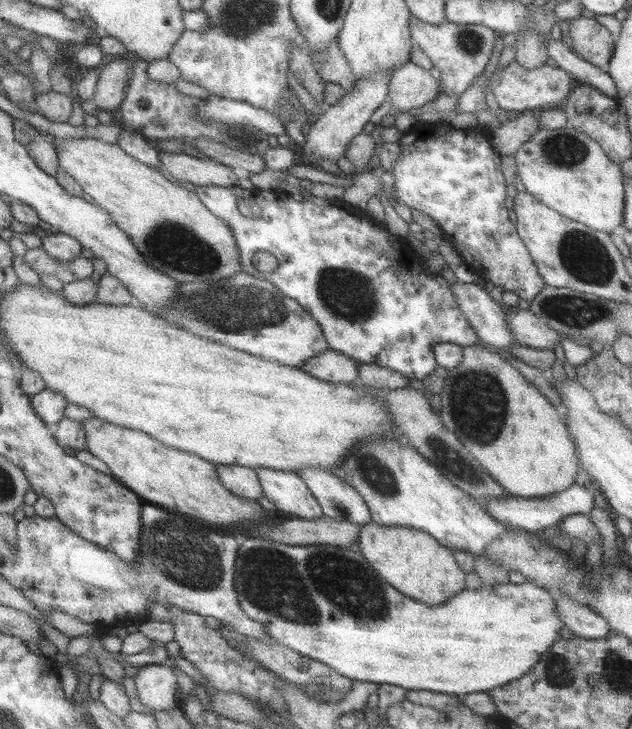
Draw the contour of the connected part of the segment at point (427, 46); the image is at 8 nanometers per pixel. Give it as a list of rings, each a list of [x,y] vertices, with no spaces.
[[[416,15],[411,16],[411,22],[416,45],[422,47],[432,57],[435,66],[441,71],[442,94],[456,98],[461,98],[486,70],[494,56],[498,36],[504,35],[488,26],[478,24],[464,25],[446,21],[444,24],[429,26]]]

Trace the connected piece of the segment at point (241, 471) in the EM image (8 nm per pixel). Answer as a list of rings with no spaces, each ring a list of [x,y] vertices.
[[[217,464],[221,481],[240,497],[253,500],[266,498],[265,490],[256,468],[237,464]]]

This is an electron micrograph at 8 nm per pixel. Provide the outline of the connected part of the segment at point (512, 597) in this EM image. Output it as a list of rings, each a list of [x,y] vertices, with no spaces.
[[[266,538],[242,539],[242,547],[237,562],[238,576],[236,590],[239,592],[240,602],[243,609],[254,620],[259,620],[272,638],[280,644],[295,648],[304,656],[321,660],[335,668],[340,674],[356,679],[358,682],[377,682],[382,684],[395,684],[406,690],[431,690],[445,692],[446,694],[466,695],[472,692],[490,692],[495,688],[511,683],[516,679],[526,676],[536,663],[540,662],[541,656],[559,639],[559,630],[563,628],[558,608],[555,608],[555,594],[546,591],[539,584],[527,580],[522,584],[509,582],[506,584],[484,585],[479,589],[466,589],[459,595],[453,596],[447,603],[431,605],[414,597],[408,596],[399,588],[384,578],[376,567],[368,560],[363,552],[354,552],[350,547],[341,547],[333,544],[314,544],[310,546],[292,546]]]

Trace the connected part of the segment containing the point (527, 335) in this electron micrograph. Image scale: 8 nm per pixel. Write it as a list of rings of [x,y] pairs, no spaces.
[[[532,309],[508,311],[507,320],[518,343],[530,348],[560,352],[560,341],[564,336],[550,328]]]

